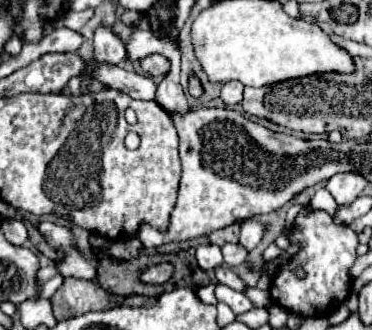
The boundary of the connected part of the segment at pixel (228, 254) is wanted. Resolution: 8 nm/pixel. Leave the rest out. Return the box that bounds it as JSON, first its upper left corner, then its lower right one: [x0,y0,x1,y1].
[223,245,247,267]

